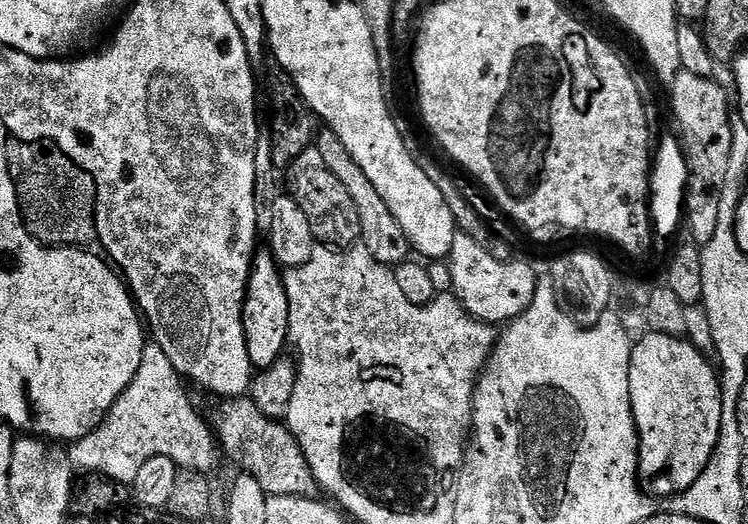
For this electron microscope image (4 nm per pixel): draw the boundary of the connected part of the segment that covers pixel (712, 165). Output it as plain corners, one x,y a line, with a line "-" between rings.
681,71
670,86
670,102
680,128
679,135
689,164
689,173
695,181
697,178
702,185
712,190
718,190
726,178
732,146
729,95
715,82
712,78

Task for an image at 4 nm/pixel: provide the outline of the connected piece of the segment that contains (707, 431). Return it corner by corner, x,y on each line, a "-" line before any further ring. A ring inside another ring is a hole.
649,331
647,335
642,337
641,340
637,339
633,343
632,357
629,364
629,392
632,399
633,417
636,420
636,428
640,438
639,475
644,478
648,476
648,487
646,484
646,488
653,497
669,496
669,498
675,498
683,494
690,486
694,486
694,482
698,482
702,470
710,462
712,451
715,450
716,443
720,437
725,389
722,387
721,377
718,375
714,364
714,369
712,369
711,362
690,341
686,340
687,338
681,338
679,335
672,335
670,333
653,331

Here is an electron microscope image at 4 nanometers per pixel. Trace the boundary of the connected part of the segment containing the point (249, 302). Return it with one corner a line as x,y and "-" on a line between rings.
262,248
252,259
248,276
247,294
243,308
243,326
247,338
247,352
255,369
268,369
285,350
289,330
289,289
286,290
281,276
282,270
269,249

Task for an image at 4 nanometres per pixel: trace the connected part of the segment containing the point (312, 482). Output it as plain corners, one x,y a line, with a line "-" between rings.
250,396
231,397
221,404
223,416
219,426
216,426
216,434
221,451
247,475
255,478
264,493
268,496
310,497
315,499
320,492
313,471
310,470
309,460
302,451
300,444
287,428
285,423
268,418
264,410
258,408

